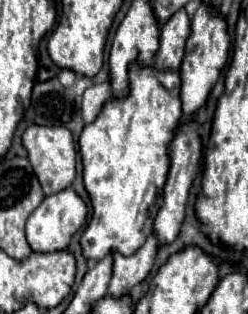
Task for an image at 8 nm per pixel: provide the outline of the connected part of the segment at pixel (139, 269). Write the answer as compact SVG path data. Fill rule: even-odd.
M151 233L149 239L133 255L113 253L115 263L113 263L113 277L111 277L107 295L121 297L121 295L129 293L137 283L141 283L153 267L157 247L159 247L159 241L157 241L155 233Z

